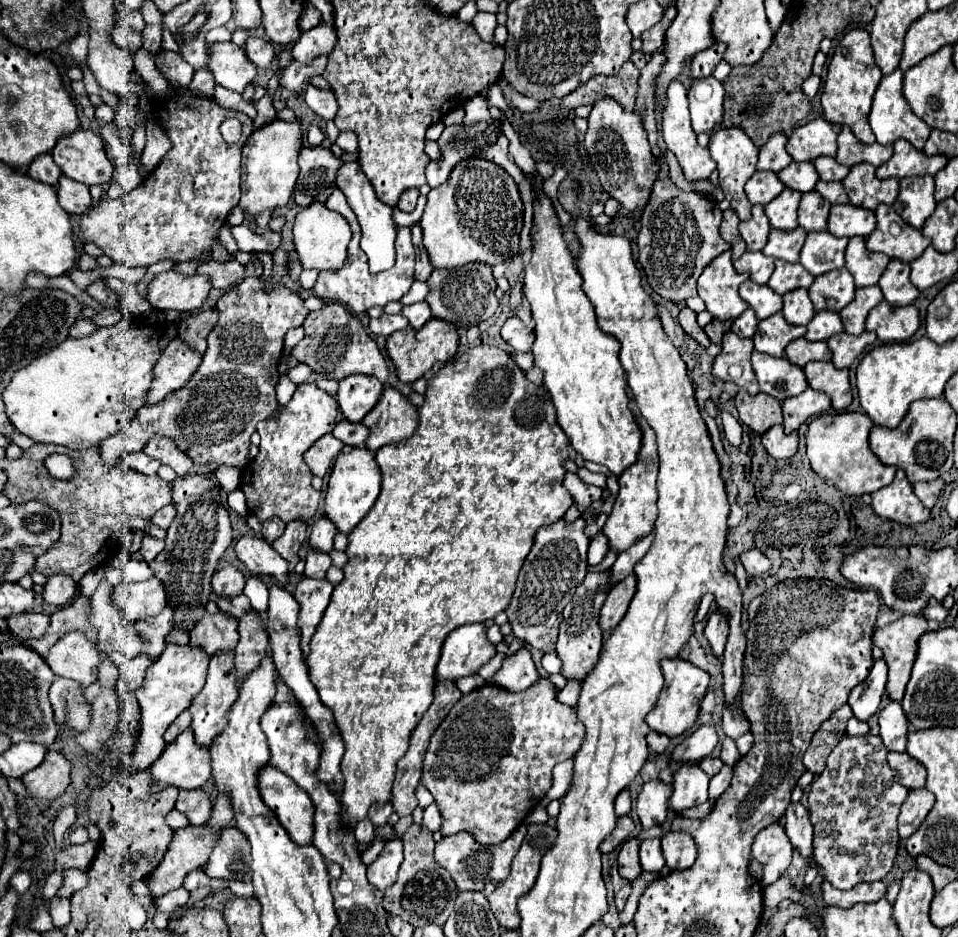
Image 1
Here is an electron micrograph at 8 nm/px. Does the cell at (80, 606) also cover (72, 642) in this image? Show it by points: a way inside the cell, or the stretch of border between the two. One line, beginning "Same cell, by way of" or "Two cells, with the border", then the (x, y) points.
Two cells, with the border (45, 658), (47, 653), (50, 652), (50, 648), (61, 637), (73, 631), (86, 634), (95, 643)

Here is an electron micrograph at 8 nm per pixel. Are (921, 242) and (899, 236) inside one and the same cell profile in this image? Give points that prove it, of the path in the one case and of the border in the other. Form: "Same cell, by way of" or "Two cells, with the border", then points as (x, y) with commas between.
Same cell, by way of (910, 240)

